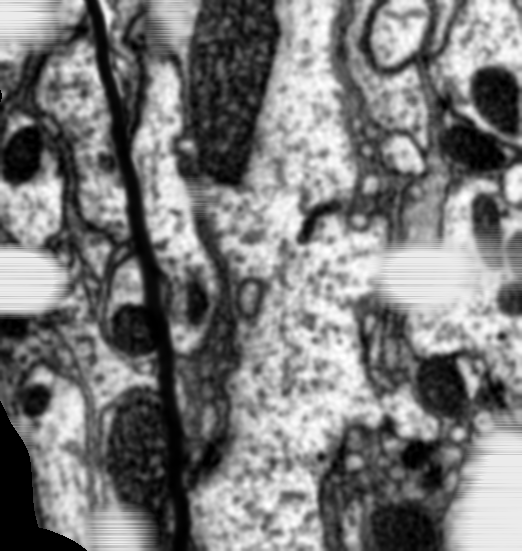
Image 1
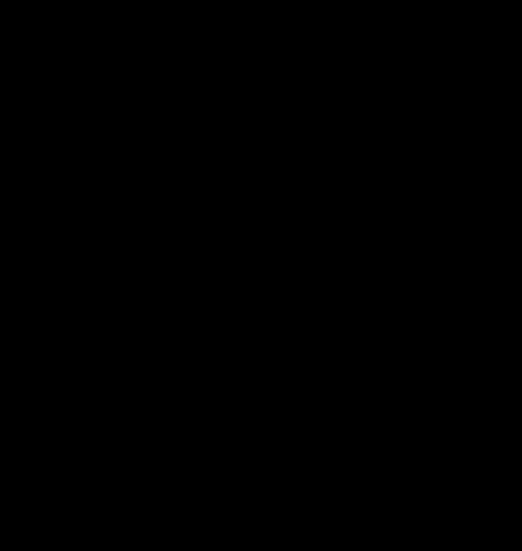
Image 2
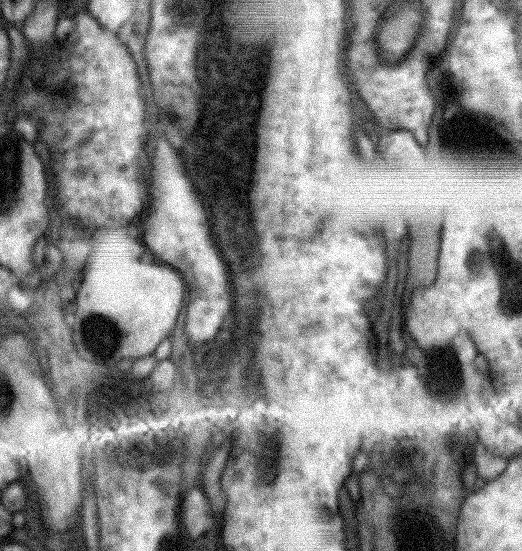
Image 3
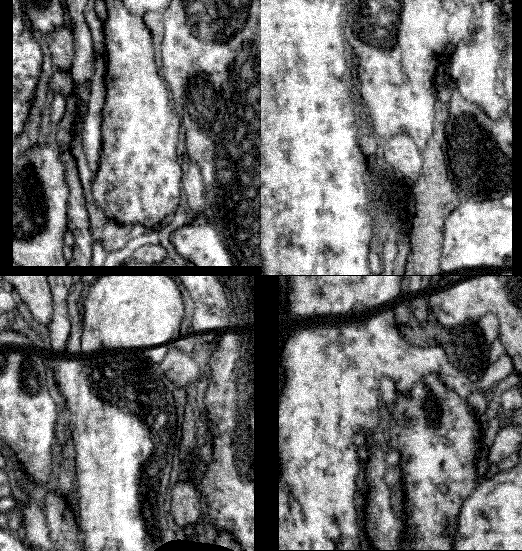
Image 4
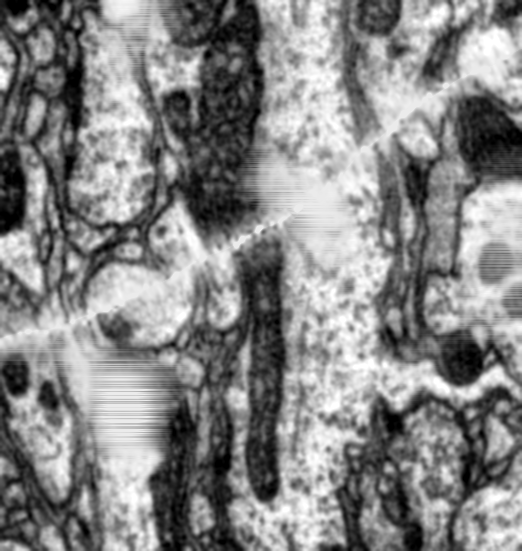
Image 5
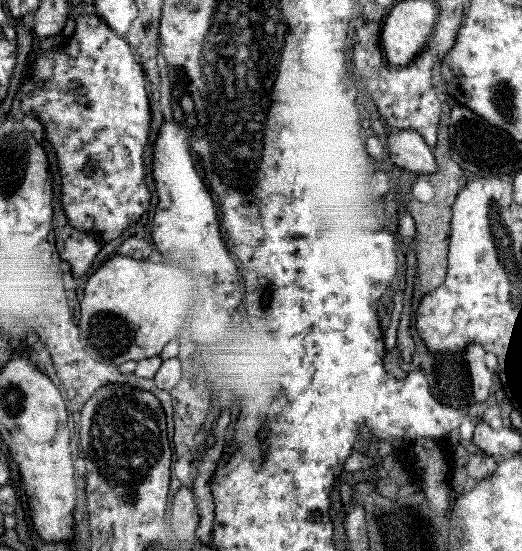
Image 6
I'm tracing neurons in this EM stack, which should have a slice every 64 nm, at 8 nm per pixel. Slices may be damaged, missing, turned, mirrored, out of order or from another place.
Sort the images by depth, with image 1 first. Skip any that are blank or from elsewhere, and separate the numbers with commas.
1, 6, 3, 5, 4

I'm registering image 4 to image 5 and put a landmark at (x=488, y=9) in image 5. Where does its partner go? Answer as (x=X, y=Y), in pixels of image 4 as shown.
(x=487, y=12)

